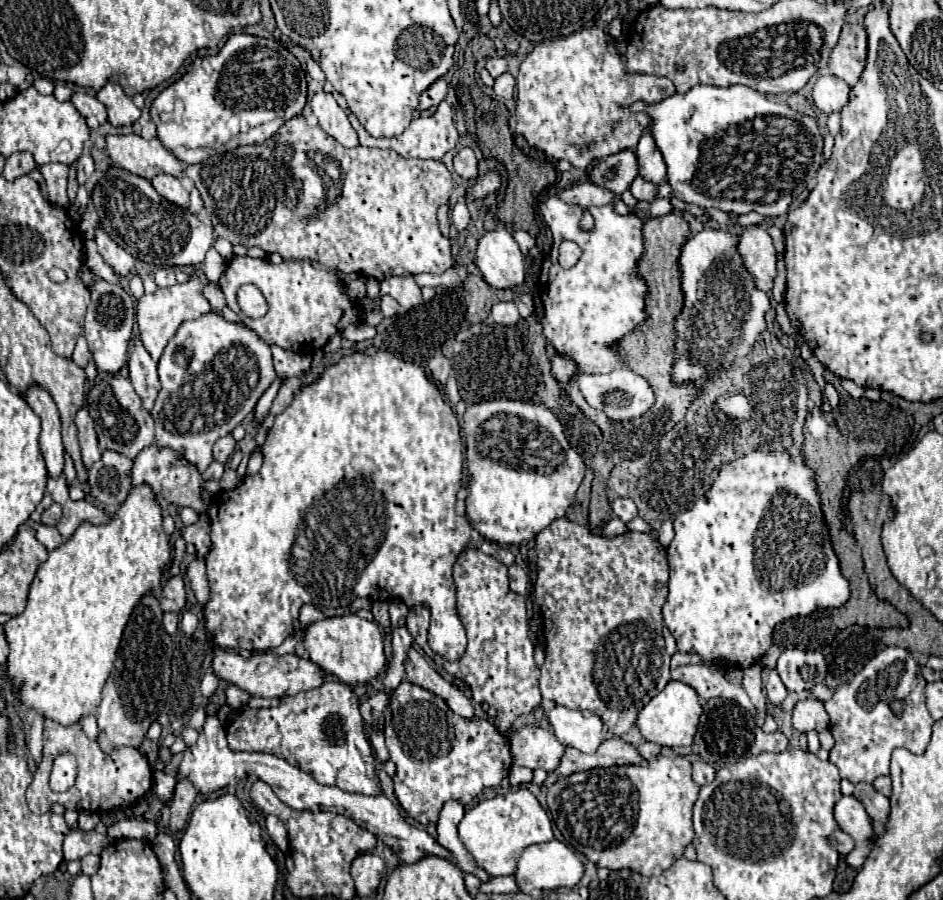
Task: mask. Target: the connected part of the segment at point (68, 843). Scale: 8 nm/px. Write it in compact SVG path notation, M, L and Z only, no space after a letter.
M74 828L62 845L63 857L66 862L70 860L80 860L86 854L100 854L102 848L106 848L108 838L100 832L82 832L78 828Z

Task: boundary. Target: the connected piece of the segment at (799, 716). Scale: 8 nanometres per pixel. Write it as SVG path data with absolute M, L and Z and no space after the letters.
M806 698L794 706L792 724L800 732L810 732L810 730L822 732L828 728L830 716L818 698Z

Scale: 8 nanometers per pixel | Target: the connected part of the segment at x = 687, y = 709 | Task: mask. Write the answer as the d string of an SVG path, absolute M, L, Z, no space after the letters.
M670 680L666 688L656 694L640 712L636 718L636 726L646 742L654 742L660 746L668 748L678 748L678 746L690 746L692 738L698 728L702 706L698 702L698 694L694 688L690 688L684 682L674 682Z

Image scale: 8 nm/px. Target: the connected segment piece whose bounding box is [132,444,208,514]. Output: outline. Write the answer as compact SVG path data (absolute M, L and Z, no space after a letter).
M156 444L144 448L136 460L134 460L134 468L132 468L132 484L148 484L152 488L152 492L156 494L156 498L164 498L166 502L178 504L178 506L188 506L192 510L196 510L198 514L206 514L208 512L208 504L200 498L200 488L204 486L202 474L184 458L180 458L178 452L170 450L170 448L160 448Z

